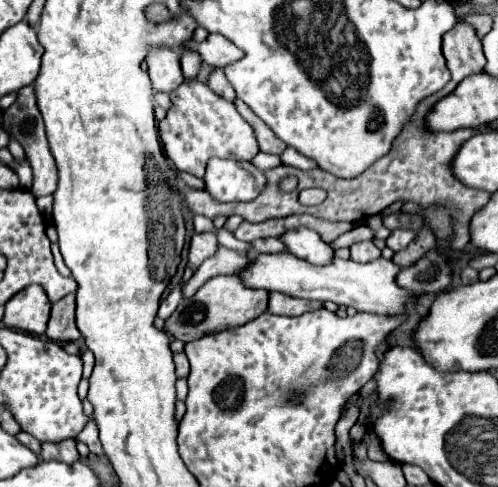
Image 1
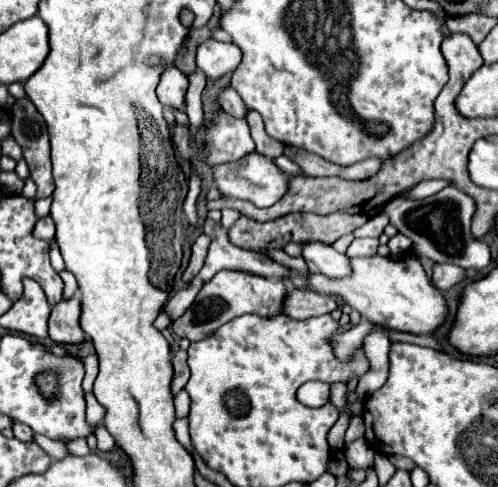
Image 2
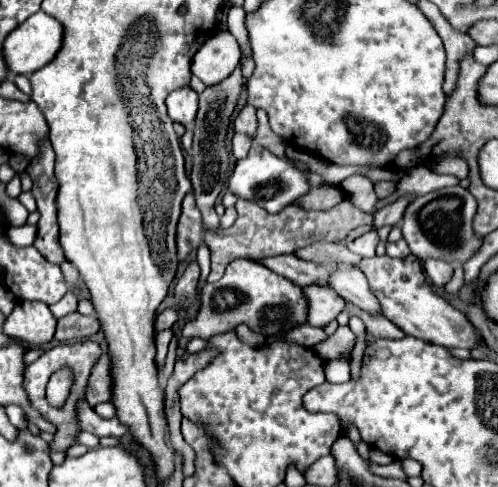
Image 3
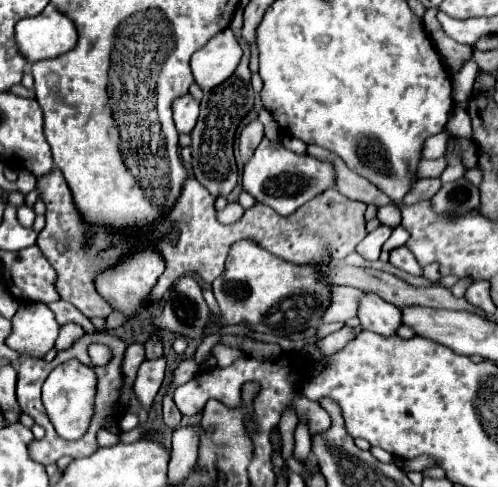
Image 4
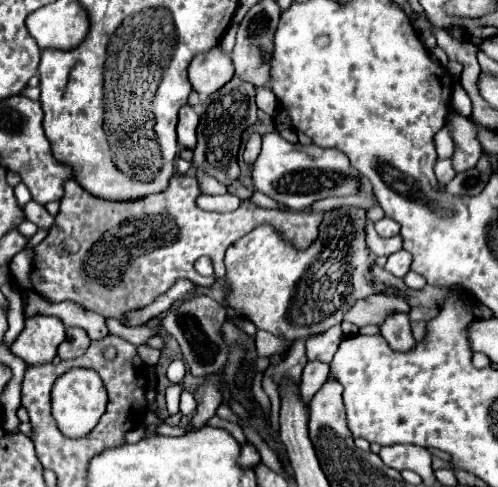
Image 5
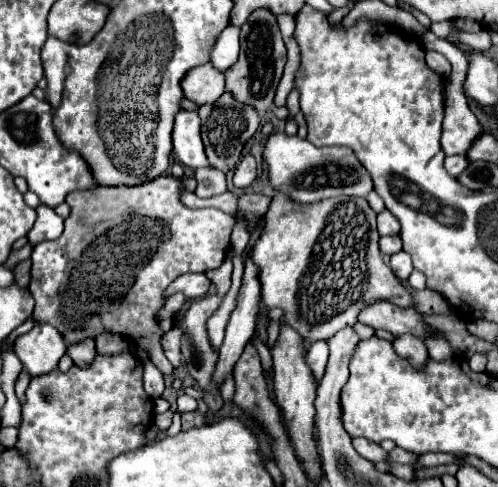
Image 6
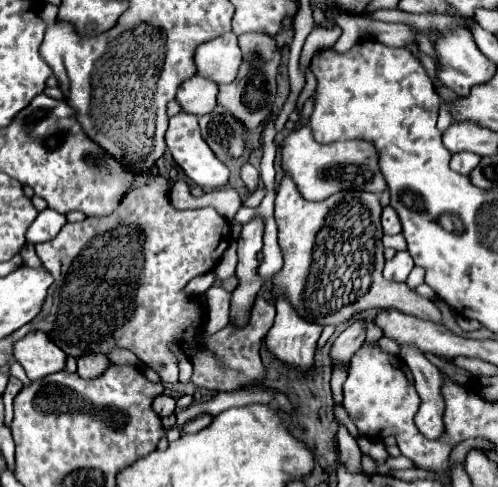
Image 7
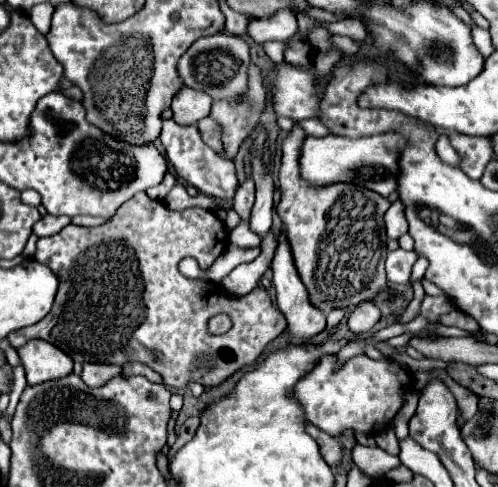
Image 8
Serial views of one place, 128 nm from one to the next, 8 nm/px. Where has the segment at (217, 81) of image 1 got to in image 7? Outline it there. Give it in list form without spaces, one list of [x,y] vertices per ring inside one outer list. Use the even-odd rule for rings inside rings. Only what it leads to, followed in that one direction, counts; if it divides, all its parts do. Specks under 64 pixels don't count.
[[[246,162],[246,164],[242,166],[242,170],[240,170],[240,178],[242,178],[242,182],[246,184],[246,188],[248,188],[250,192],[254,192],[256,186],[258,186],[260,174],[258,174],[258,170],[256,170],[250,162]]]

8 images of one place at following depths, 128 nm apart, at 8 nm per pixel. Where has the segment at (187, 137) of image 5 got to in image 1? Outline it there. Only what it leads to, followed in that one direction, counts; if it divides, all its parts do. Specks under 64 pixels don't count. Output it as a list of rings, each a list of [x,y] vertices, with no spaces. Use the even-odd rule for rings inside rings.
[[[152,46],[146,56],[148,74],[152,80],[154,90],[172,92],[184,82],[182,68],[180,68],[180,54],[172,48]]]

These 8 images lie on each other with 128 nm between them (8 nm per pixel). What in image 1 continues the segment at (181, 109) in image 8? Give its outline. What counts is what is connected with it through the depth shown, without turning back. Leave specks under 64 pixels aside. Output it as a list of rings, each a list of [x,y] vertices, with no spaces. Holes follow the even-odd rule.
[[[210,34],[202,44],[196,46],[196,50],[202,60],[212,68],[224,68],[244,56],[244,52],[236,44],[232,44],[226,36],[220,34]]]

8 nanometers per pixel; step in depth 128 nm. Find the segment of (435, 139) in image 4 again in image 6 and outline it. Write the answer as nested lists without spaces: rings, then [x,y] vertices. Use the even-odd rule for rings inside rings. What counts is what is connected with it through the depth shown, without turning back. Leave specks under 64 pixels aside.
[[[430,30],[424,32],[420,42],[426,50],[436,50],[436,52],[444,54],[452,64],[452,74],[448,76],[448,84],[446,84],[446,116],[444,116],[444,124],[442,124],[442,148],[444,148],[446,156],[466,154],[470,144],[474,142],[474,138],[482,132],[482,126],[478,124],[476,116],[472,114],[472,110],[468,106],[468,100],[466,100],[466,94],[464,94],[464,76],[468,74],[468,60],[456,46],[452,46],[450,42],[434,36]]]

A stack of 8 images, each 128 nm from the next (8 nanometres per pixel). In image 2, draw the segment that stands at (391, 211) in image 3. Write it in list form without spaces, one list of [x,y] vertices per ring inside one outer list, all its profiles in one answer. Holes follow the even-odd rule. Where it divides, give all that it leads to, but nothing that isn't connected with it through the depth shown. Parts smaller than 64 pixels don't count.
[[[376,214],[376,216],[372,216],[364,226],[356,228],[354,238],[366,238],[366,236],[378,238],[378,236],[384,232],[386,226],[388,226],[388,218],[386,218],[384,214]]]

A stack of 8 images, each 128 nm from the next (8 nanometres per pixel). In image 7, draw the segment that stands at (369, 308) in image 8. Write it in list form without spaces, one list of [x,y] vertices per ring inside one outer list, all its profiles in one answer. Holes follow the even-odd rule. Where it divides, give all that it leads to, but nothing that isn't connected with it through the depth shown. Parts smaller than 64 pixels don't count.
[[[354,322],[350,324],[332,344],[330,358],[332,366],[348,366],[350,358],[356,354],[356,350],[364,344],[364,322]]]

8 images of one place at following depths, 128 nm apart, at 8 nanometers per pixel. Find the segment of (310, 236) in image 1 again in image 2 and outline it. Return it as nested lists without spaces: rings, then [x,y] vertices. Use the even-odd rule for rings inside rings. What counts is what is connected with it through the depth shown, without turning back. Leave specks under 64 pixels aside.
[[[304,242],[302,258],[306,260],[310,272],[318,272],[330,278],[342,278],[350,274],[348,258],[324,242]]]

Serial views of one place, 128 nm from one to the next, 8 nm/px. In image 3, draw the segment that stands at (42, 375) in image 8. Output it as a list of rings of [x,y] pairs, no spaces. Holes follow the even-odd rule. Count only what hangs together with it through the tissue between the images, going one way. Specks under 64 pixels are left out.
[[[40,300],[18,302],[2,326],[8,338],[16,338],[26,344],[50,342],[54,338],[54,328],[56,318],[52,316],[48,304],[40,304]]]

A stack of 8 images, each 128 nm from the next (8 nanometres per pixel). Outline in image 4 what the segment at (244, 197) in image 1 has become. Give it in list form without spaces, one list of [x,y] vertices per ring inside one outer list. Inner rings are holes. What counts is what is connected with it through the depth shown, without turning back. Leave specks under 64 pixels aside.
[[[262,138],[258,148],[254,150],[254,156],[244,164],[242,170],[242,188],[256,198],[260,204],[268,204],[274,208],[280,216],[290,216],[296,208],[300,208],[304,202],[312,200],[320,192],[334,186],[334,170],[332,164],[320,162],[308,154],[298,156],[290,150],[286,150],[278,142],[270,142]]]

